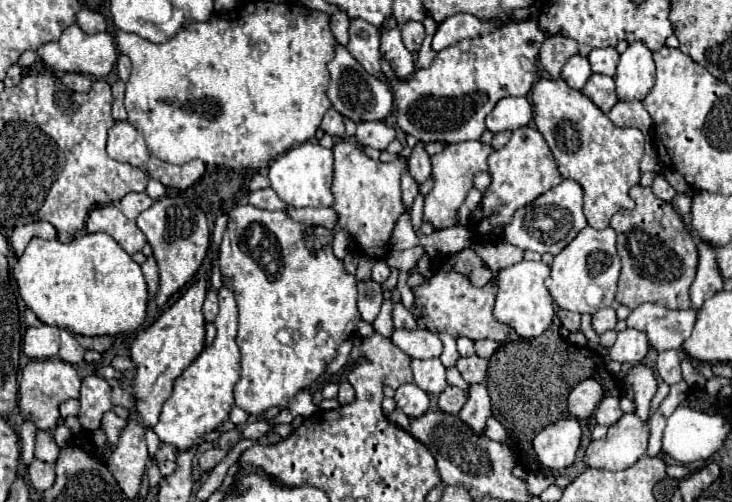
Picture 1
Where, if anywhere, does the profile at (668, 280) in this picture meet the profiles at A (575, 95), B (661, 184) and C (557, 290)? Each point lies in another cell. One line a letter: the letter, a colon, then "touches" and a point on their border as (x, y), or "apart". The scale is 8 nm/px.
A: touches (625, 208)
B: touches (658, 196)
C: touches (619, 259)

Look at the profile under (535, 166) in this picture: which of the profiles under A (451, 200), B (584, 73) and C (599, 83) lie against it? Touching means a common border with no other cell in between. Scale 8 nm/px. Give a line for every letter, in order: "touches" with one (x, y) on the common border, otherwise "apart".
A: touches (487, 159)
B: apart
C: apart

